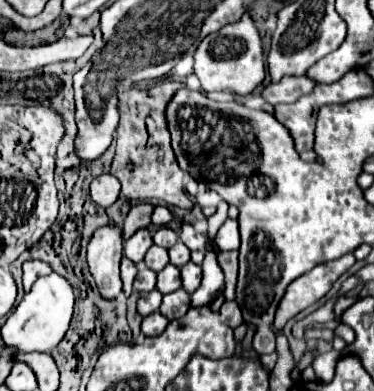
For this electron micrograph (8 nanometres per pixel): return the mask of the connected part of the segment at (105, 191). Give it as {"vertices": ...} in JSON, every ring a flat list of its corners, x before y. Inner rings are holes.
{"vertices":[[105,173,105,175,99,175,93,183,91,183,91,199,101,205,101,207,111,207,119,197,119,181]]}

